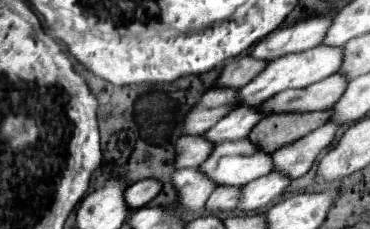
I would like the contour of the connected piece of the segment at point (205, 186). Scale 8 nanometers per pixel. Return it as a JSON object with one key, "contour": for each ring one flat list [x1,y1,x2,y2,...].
{"contour":[[182,169,174,171,170,177,170,185,176,189,180,197,180,207,186,211,200,211,204,207,204,201,214,191,210,181,204,181,200,177,198,169]]}

